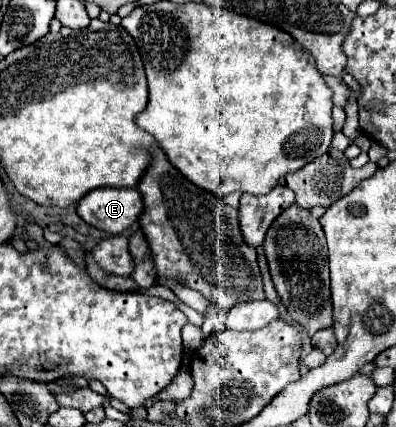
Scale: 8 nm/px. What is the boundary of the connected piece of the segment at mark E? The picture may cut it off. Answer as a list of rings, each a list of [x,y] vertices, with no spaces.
[[[96,189],[78,201],[78,215],[96,229],[120,235],[144,213],[138,189]]]

